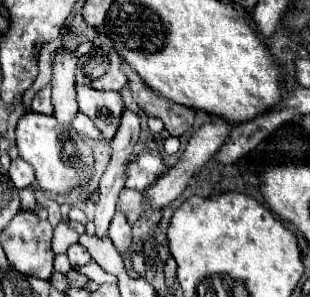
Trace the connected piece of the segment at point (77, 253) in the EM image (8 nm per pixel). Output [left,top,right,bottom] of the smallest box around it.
[67,244,91,268]

